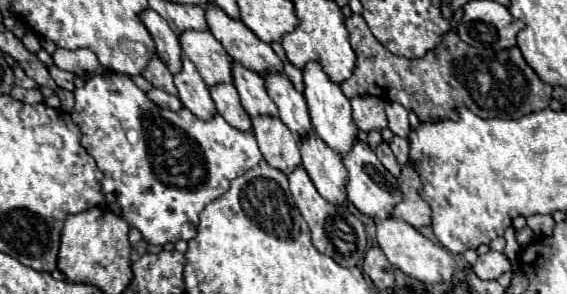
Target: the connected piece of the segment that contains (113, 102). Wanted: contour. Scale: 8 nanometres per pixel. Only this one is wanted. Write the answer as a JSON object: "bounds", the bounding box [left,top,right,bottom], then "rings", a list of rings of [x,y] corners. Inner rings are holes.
{"bounds":[71,73,263,245],"rings":[[[95,73],[95,75],[91,75],[91,77],[85,81],[83,89],[75,89],[73,95],[75,95],[75,109],[73,109],[71,117],[73,117],[73,121],[79,125],[79,129],[81,129],[81,133],[83,133],[81,145],[93,155],[93,159],[97,161],[97,167],[103,171],[103,183],[101,183],[101,185],[103,185],[105,201],[107,201],[107,203],[117,203],[117,205],[123,209],[123,215],[121,215],[121,217],[123,217],[131,227],[137,227],[137,229],[141,231],[143,239],[145,239],[149,245],[165,245],[165,243],[175,243],[175,241],[179,241],[179,239],[183,239],[183,241],[193,239],[193,237],[197,235],[199,213],[205,209],[205,205],[211,203],[213,199],[221,197],[221,195],[229,189],[229,185],[231,185],[231,181],[233,181],[235,177],[243,175],[247,169],[253,169],[253,167],[263,159],[263,155],[261,155],[261,151],[259,151],[259,147],[257,147],[257,141],[255,141],[253,133],[247,133],[247,131],[241,131],[241,129],[231,127],[219,113],[215,113],[209,121],[203,121],[203,119],[197,119],[197,117],[195,117],[189,109],[185,109],[185,107],[183,107],[181,111],[177,111],[177,113],[175,113],[175,111],[169,111],[169,109],[161,109],[161,107],[157,107],[157,105],[147,97],[145,91],[141,91],[141,89],[135,85],[135,81],[133,81],[129,75],[123,75],[123,73]]]}

